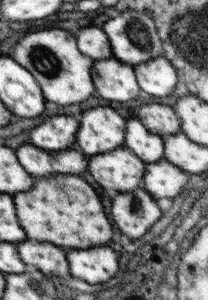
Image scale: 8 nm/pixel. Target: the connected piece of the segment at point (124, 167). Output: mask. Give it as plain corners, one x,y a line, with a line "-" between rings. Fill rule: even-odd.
114,149
92,157
90,173
104,189
128,193
142,185
146,166
131,149

